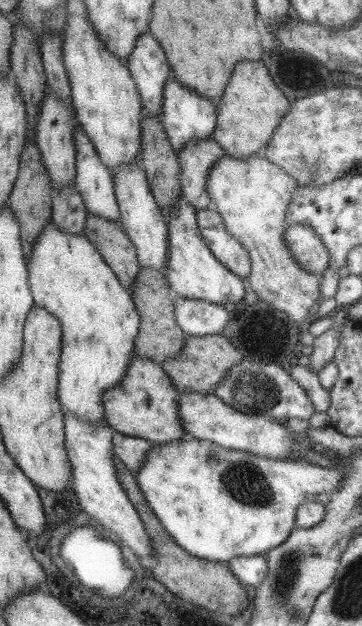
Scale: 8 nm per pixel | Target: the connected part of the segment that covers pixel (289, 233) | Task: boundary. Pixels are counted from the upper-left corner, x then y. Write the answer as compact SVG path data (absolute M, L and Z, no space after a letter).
M290 224L283 229L283 242L291 254L291 258L295 258L295 262L299 262L301 268L309 271L311 274L323 273L327 267L327 248L323 246L321 238L313 232L311 226L305 224Z

